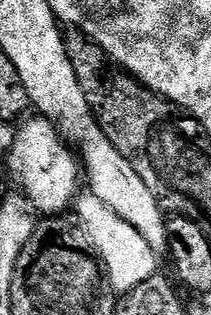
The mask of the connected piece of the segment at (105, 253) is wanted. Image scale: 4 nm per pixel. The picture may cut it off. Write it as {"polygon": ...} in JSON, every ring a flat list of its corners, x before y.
{"polygon":[[86,191,77,198,76,216,86,233,86,238,93,245,95,254,100,258,108,284,115,294,126,293,136,287,136,283,144,283,144,279,159,272,160,257,152,247,148,247,148,239,144,239,144,235,140,235,140,231,132,227,132,223,120,219,120,215,112,211,112,207,100,203,95,193]]}

